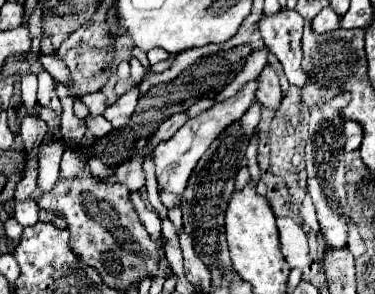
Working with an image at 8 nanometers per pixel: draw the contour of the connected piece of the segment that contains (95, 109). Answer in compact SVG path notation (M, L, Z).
M93 92L93 94L85 94L81 96L81 102L87 104L89 108L89 116L101 116L105 112L107 104L107 96L103 92Z

